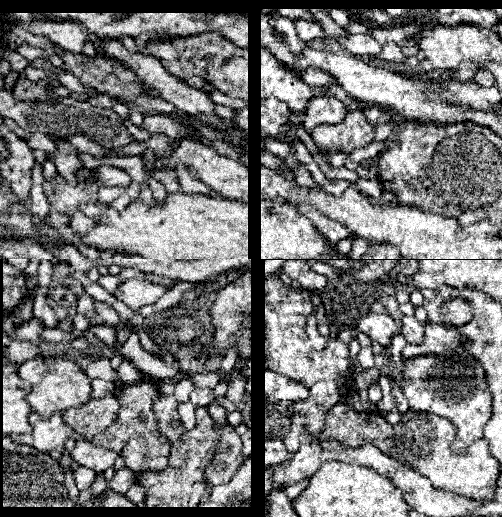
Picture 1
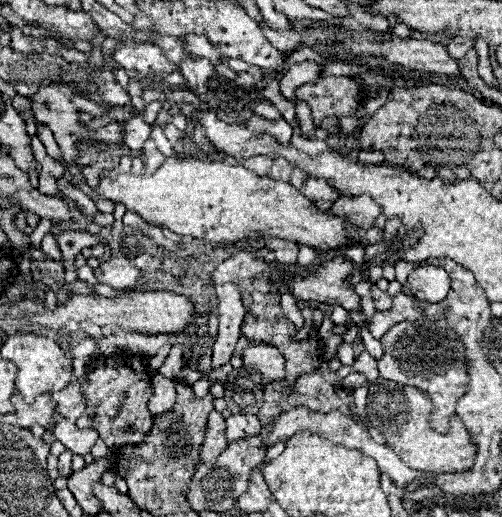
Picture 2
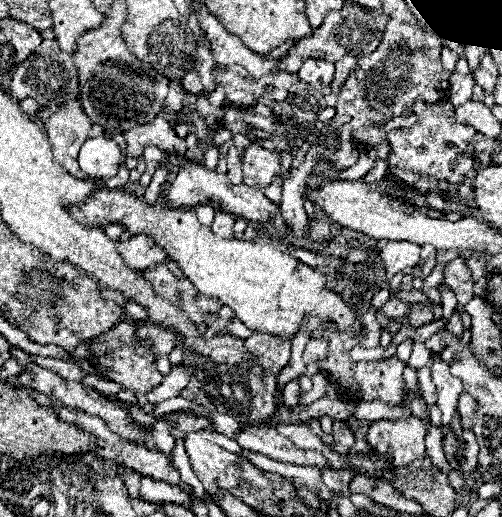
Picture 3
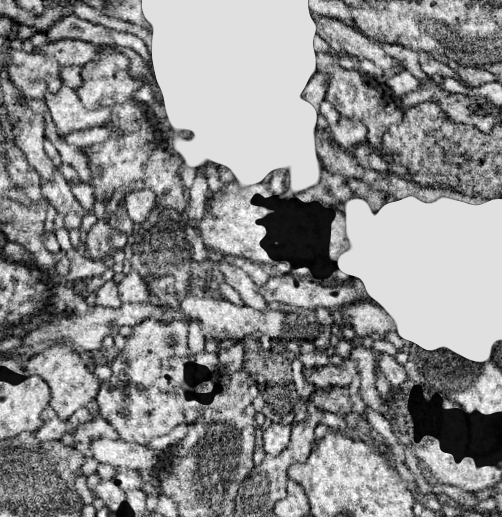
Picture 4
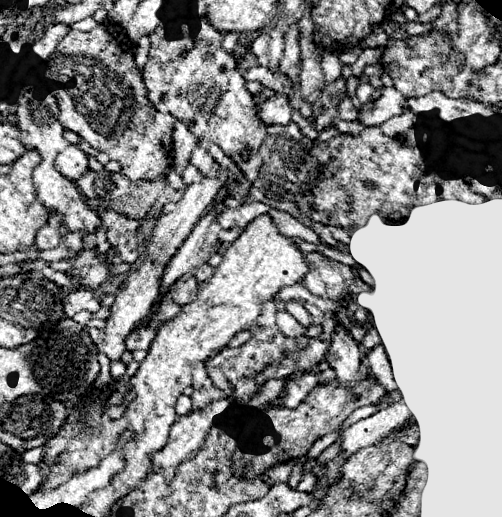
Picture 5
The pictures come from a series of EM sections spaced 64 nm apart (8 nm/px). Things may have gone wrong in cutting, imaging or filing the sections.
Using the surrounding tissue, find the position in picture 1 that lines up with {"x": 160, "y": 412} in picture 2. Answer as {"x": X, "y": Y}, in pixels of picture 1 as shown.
{"x": 178, "y": 431}

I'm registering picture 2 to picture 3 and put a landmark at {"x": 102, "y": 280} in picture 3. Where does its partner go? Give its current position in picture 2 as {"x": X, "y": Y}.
{"x": 389, "y": 168}

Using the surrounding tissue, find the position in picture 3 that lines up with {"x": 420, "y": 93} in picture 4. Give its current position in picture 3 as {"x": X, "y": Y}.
{"x": 55, "y": 355}

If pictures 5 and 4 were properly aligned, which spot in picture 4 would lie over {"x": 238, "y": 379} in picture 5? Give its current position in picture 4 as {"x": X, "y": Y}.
{"x": 372, "y": 188}

